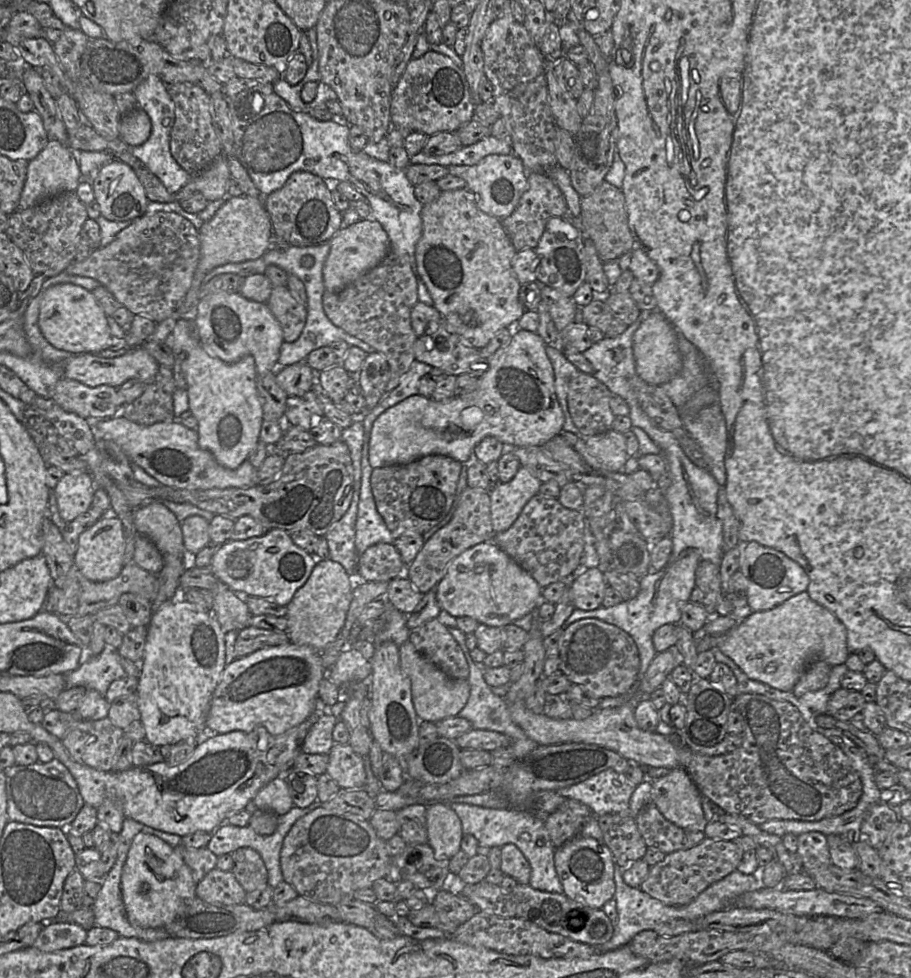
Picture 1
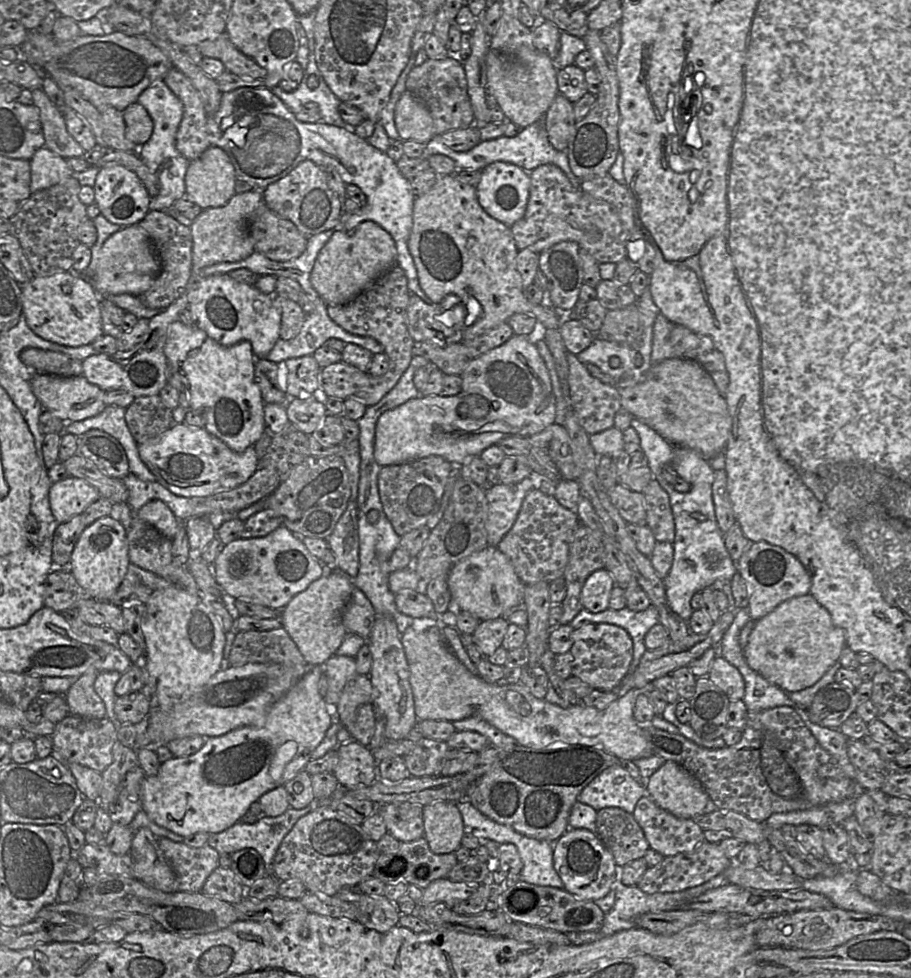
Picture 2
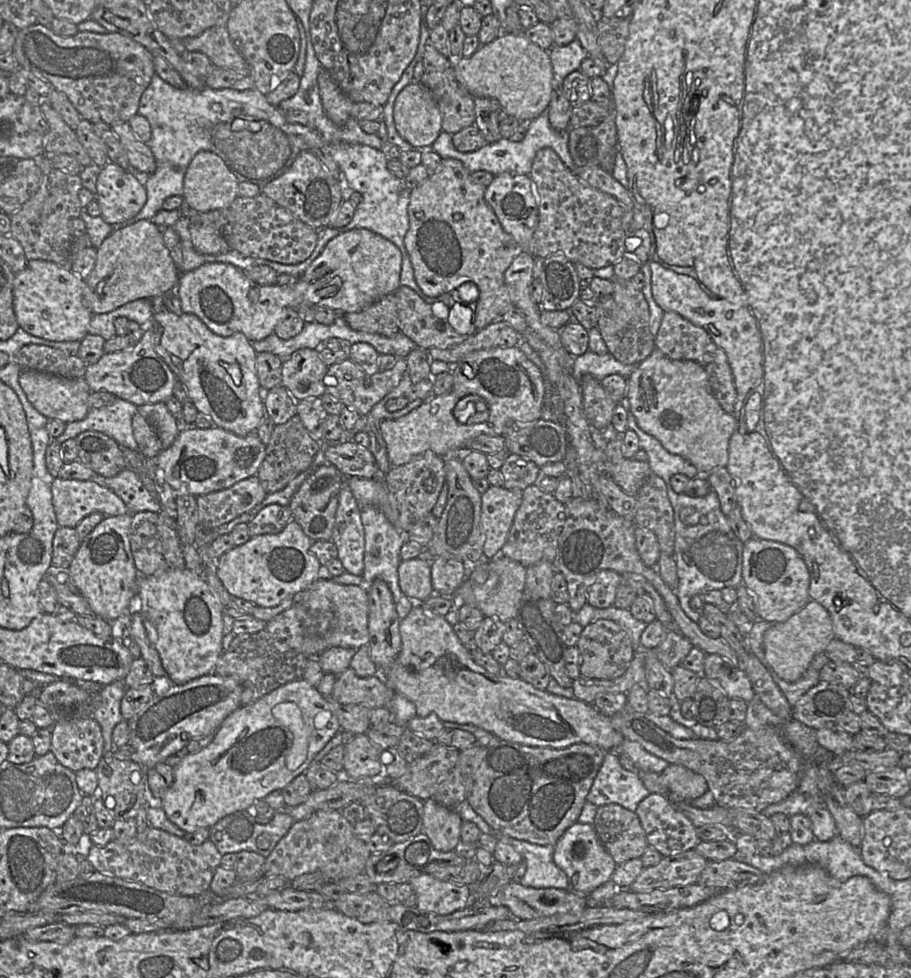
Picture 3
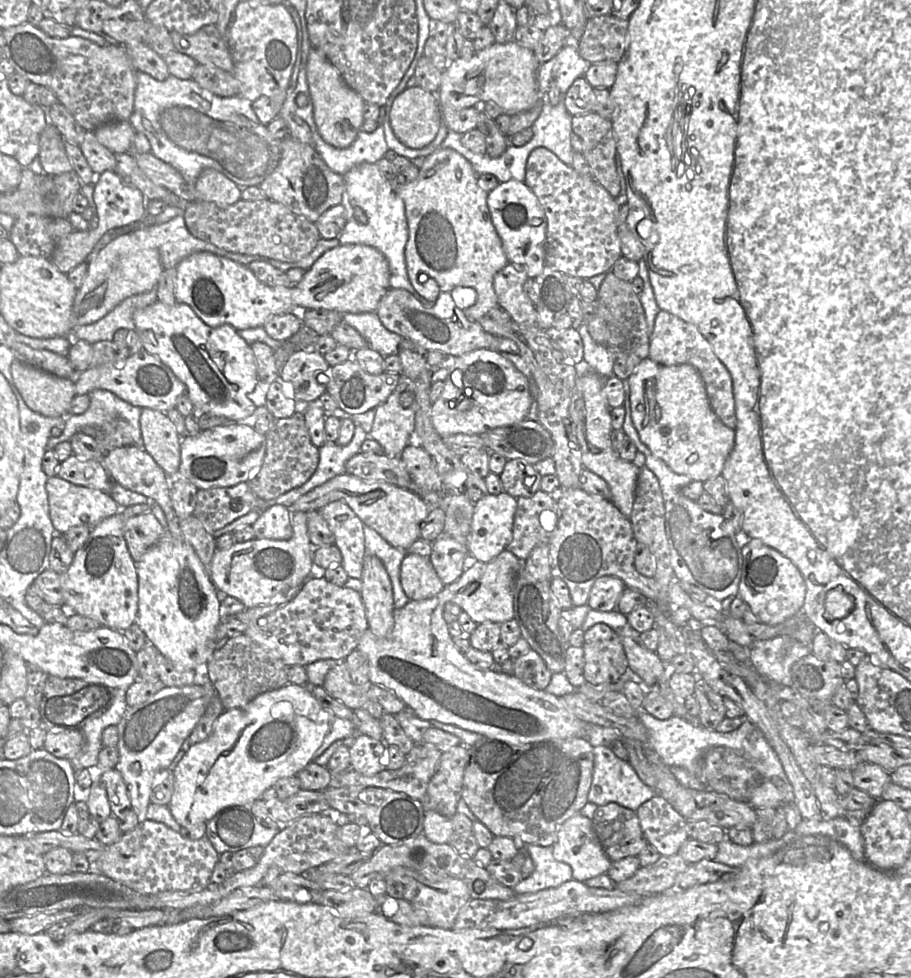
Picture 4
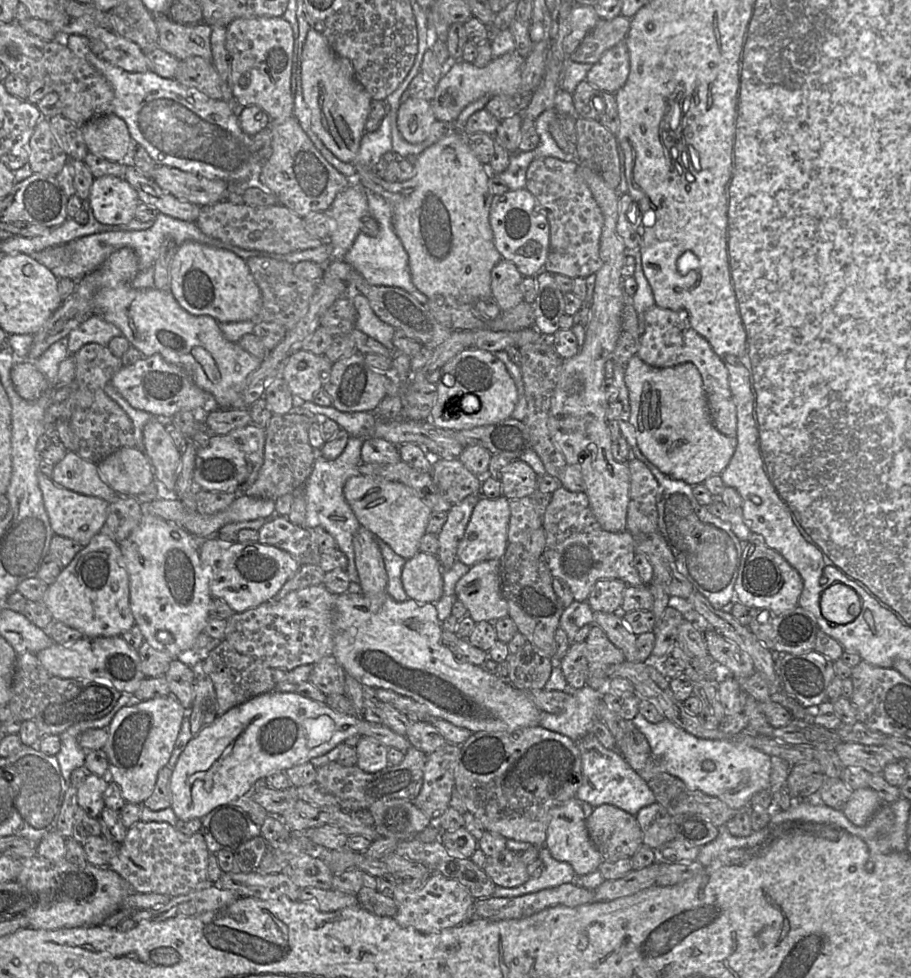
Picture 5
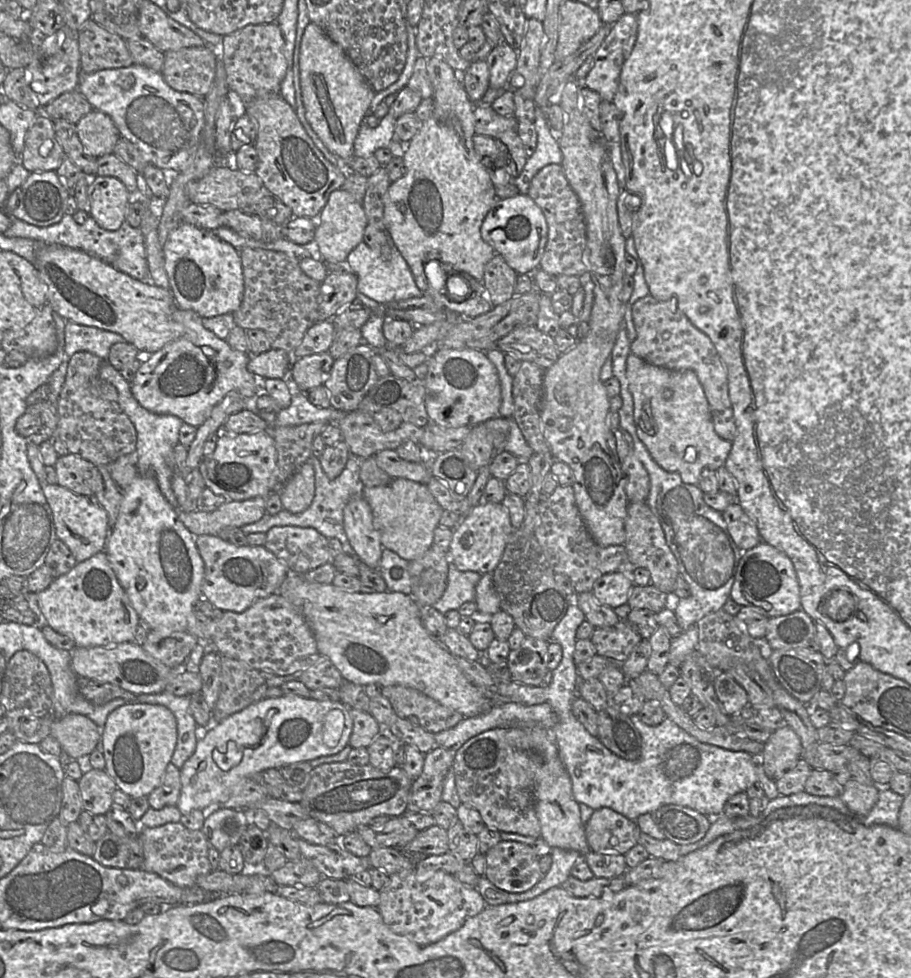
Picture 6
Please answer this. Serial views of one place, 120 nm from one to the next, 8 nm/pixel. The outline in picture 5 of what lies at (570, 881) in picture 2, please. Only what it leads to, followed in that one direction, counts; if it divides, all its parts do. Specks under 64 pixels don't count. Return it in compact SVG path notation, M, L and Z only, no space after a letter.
M573 798L553 810L547 829L545 847L557 861L569 863L576 875L586 875L598 870L603 861L601 854L593 845L586 827L586 819L581 801Z

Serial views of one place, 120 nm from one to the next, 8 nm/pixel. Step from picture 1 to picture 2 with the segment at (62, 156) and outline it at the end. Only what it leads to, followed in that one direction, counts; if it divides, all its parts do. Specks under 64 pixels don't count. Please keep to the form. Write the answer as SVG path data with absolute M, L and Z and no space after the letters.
M42 147L34 153L33 157L30 159L30 167L31 193L35 193L58 183L64 182L69 177L73 176L74 173L79 173L72 171L72 169L67 165L66 159L62 158L61 156L57 155L46 147Z

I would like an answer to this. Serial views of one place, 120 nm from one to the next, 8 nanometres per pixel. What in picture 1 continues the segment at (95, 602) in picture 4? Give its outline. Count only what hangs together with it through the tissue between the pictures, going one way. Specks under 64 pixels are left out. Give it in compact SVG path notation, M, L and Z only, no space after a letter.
M106 513L95 524L81 533L74 554L74 566L93 582L105 582L116 578L122 571L125 554L125 529L120 518Z

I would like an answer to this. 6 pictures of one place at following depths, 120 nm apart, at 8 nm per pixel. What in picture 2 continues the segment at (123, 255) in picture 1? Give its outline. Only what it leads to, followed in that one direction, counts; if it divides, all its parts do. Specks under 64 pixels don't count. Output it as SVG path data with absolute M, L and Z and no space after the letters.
M155 210L149 211L138 224L149 234L157 250L162 268L152 286L137 297L148 308L164 310L183 294L192 275L193 240L191 229L168 213Z

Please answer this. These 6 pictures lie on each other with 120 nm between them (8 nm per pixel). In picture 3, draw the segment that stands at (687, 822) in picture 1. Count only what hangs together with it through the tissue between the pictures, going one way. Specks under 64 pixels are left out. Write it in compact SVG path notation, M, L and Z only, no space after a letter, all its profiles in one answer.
M669 764L659 776L670 795L677 800L689 802L708 791L706 780L700 774L681 765Z

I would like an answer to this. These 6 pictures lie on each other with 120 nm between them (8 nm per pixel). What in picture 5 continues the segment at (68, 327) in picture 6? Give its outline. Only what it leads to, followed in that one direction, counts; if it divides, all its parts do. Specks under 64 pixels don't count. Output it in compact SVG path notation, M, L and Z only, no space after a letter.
M94 314L69 333L68 349L70 355L74 355L86 344L108 346L112 338L119 336L123 336L119 328Z

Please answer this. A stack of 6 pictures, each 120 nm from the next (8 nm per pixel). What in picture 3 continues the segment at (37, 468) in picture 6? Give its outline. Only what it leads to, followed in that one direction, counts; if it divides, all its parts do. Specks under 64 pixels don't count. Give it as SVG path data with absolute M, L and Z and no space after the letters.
M55 477L51 491L60 527L75 528L83 518L94 512L104 516L119 516L130 512L121 498L101 481Z

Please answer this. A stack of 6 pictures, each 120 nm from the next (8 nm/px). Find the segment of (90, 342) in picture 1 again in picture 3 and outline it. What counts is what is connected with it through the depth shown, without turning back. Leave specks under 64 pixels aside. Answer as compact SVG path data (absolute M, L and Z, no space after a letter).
M29 260L26 267L15 274L13 283L13 307L17 323L27 333L51 341L81 341L87 334L93 313L88 307L86 281L75 275L69 267L62 267L54 262L45 260Z

